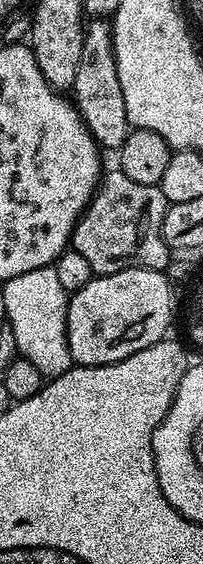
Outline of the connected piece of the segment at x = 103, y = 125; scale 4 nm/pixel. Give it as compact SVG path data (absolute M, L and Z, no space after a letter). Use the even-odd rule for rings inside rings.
M94 19L85 26L83 50L72 88L72 100L77 105L78 114L88 127L94 142L103 150L121 149L132 126L128 111L124 107L124 91L120 91L120 75L116 75L114 30L109 20Z

